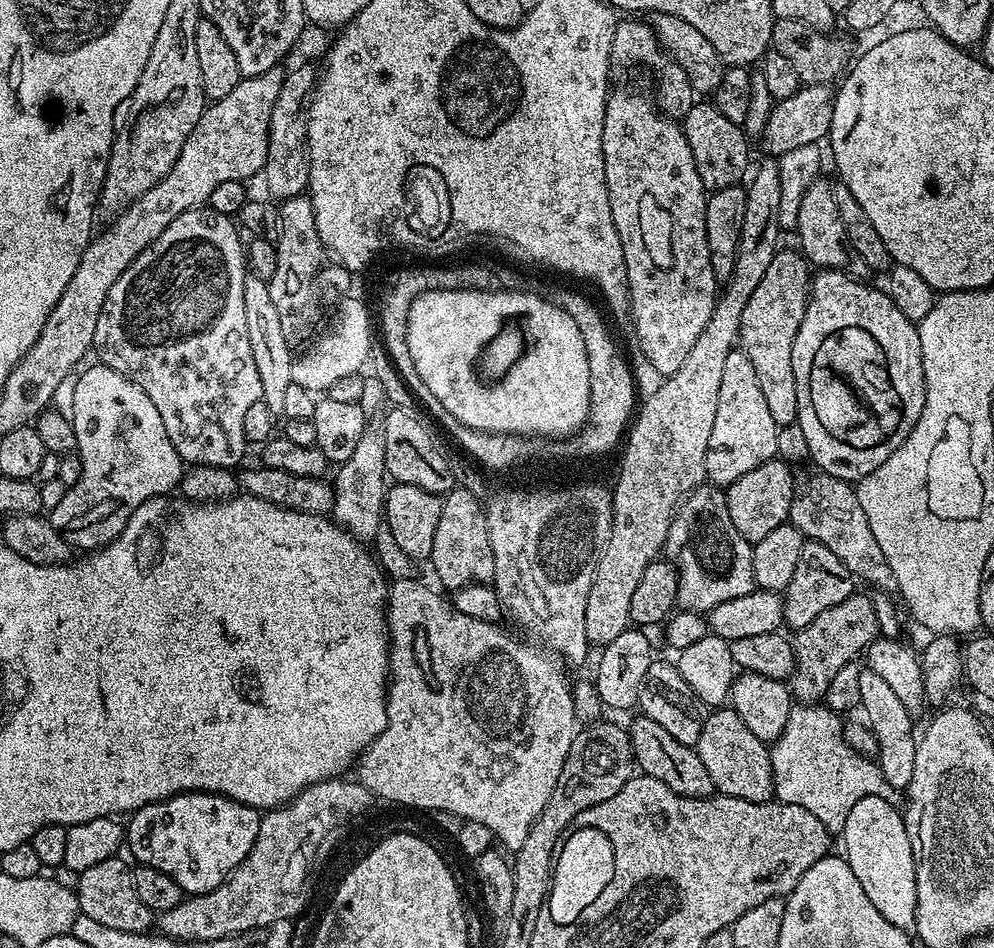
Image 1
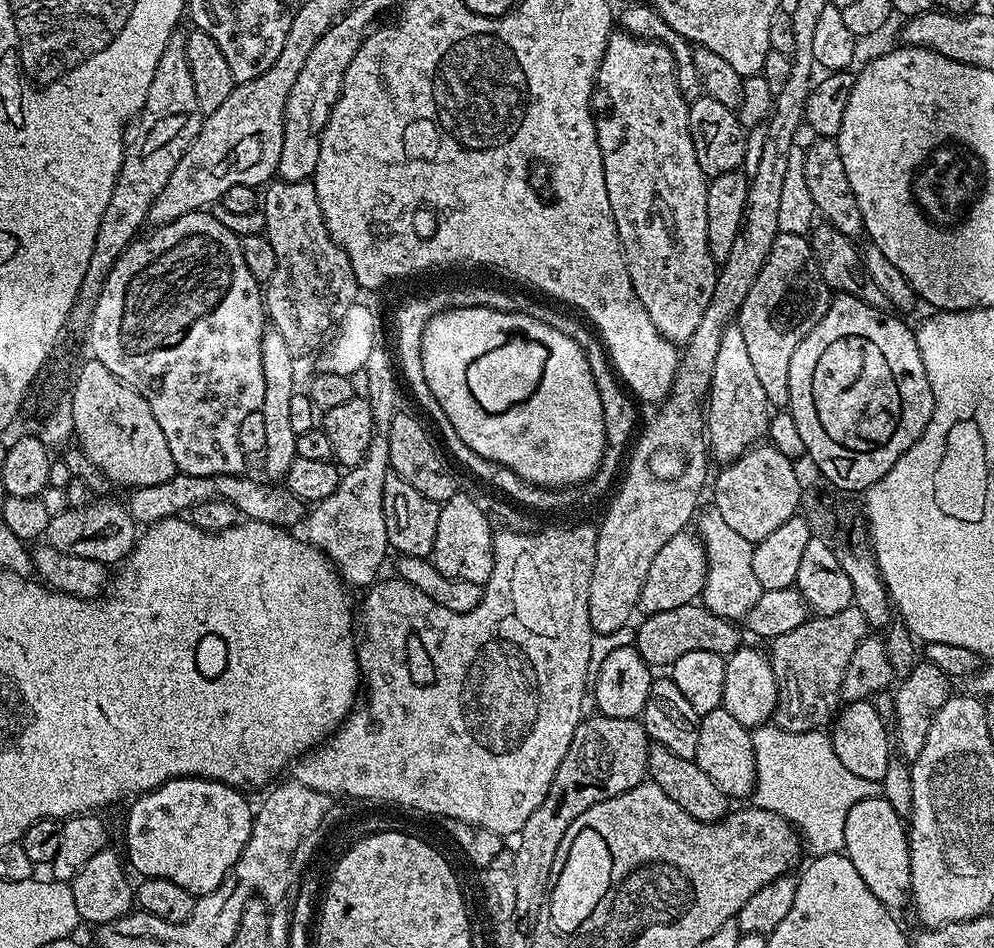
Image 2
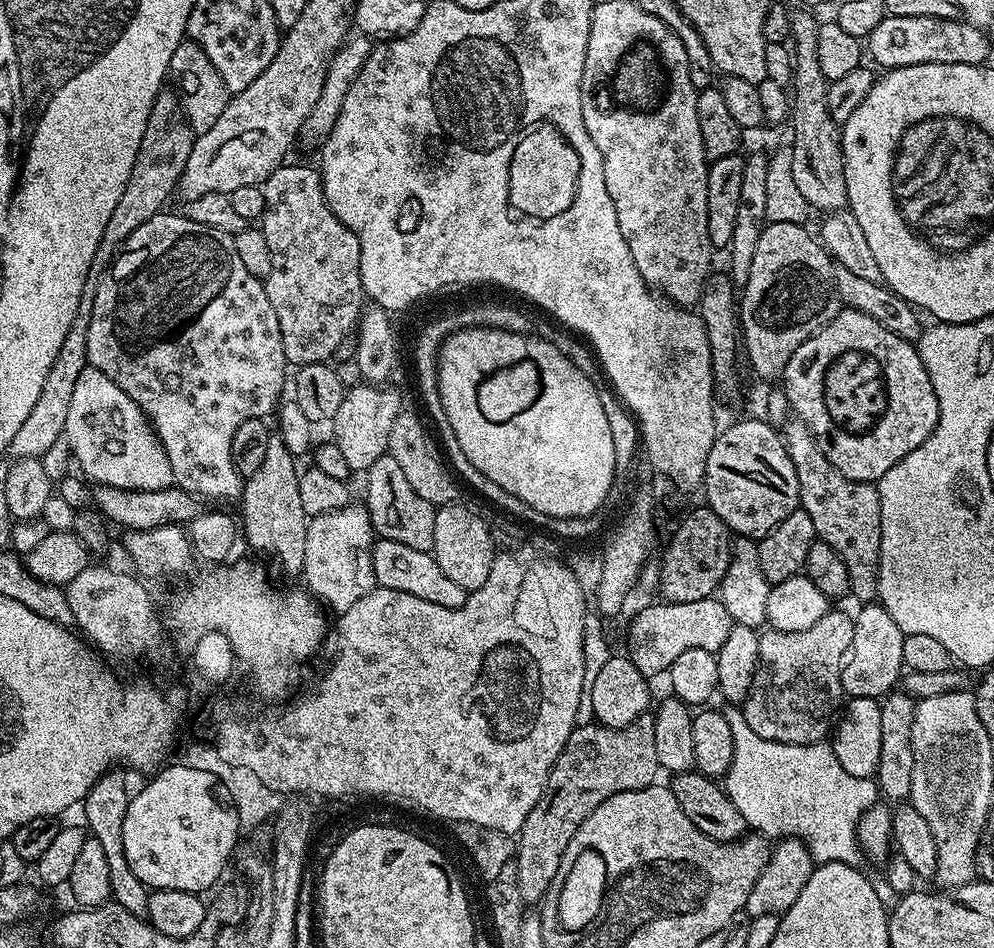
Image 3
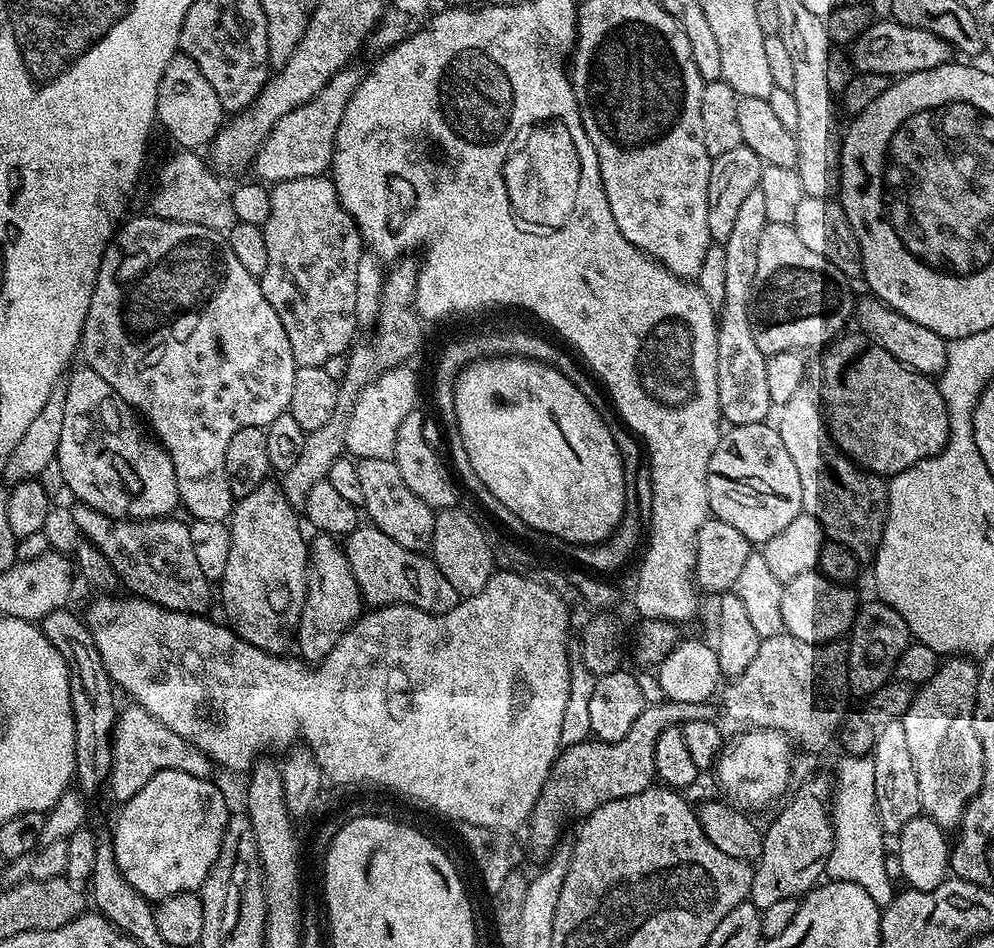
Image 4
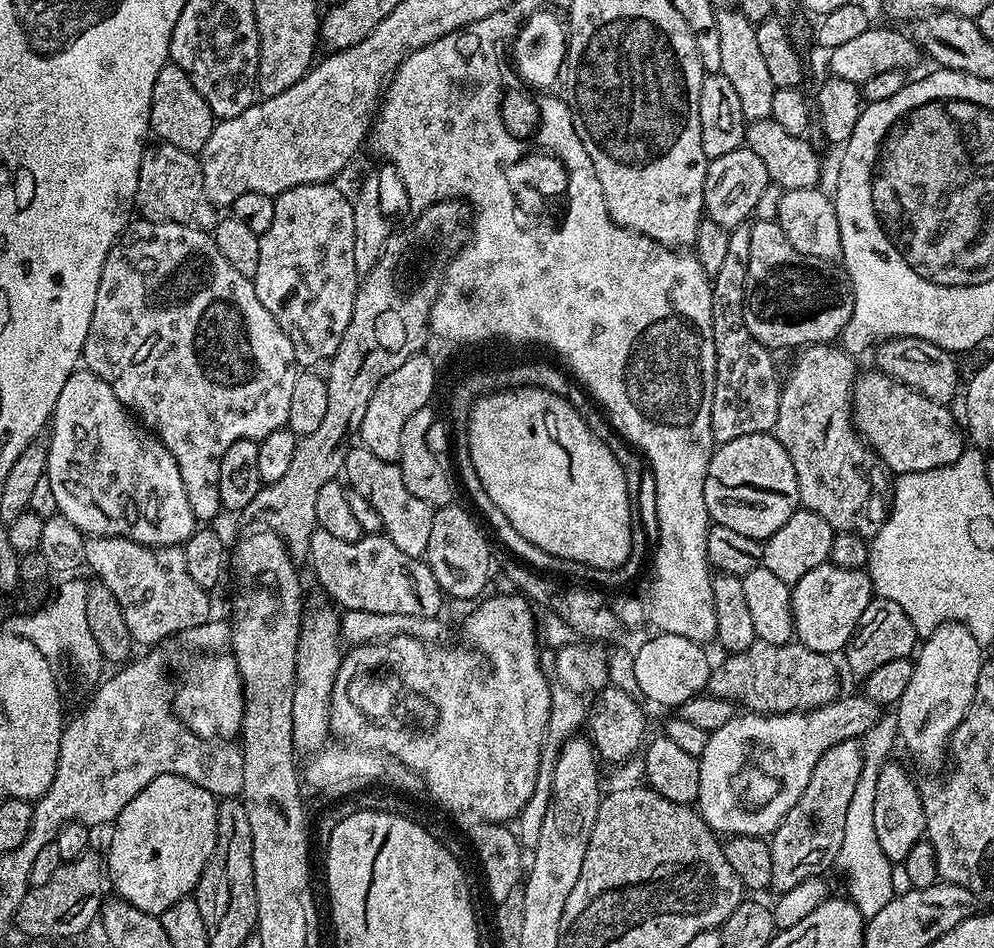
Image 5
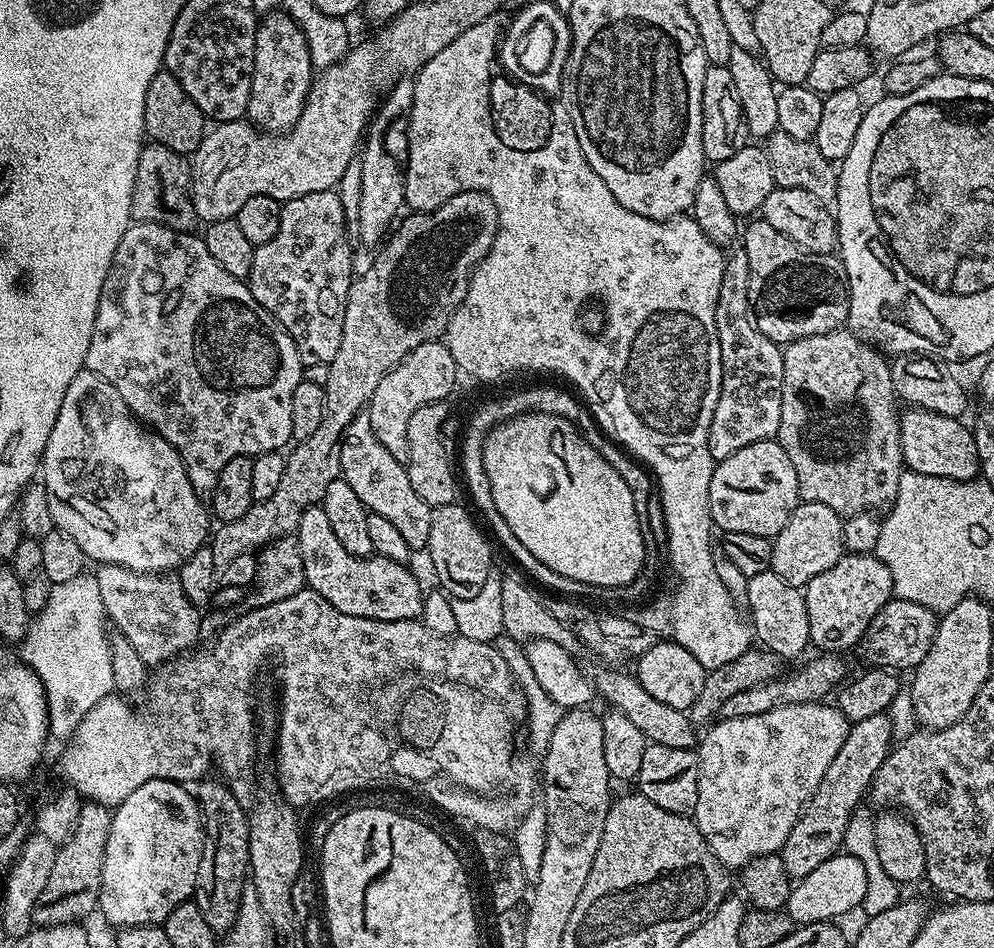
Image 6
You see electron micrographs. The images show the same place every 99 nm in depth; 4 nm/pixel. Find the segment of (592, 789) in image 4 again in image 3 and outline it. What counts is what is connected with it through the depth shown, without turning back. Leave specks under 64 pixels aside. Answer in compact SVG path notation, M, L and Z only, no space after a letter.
M651 715L639 716L625 728L605 728L603 724L595 722L573 728L567 746L562 750L562 754L558 754L550 770L542 798L538 798L534 810L526 814L526 822L522 822L518 833L514 859L518 870L518 894L522 894L525 905L539 905L543 901L554 874L558 874L558 862L562 862L562 854L570 838L574 838L574 830L578 830L578 826L582 826L582 822L586 822L586 818L590 818L590 814L594 814L594 810L598 810L598 806L602 806L606 798L614 798L614 794L622 794L626 790L649 788L657 783L656 772L660 771L658 754L654 747L654 722Z

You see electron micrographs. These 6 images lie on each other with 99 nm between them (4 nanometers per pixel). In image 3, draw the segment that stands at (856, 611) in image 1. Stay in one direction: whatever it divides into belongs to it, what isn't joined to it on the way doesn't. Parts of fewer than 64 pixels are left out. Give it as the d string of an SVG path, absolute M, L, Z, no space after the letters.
M829 610L810 630L760 632L760 671L754 674L751 693L742 705L746 722L758 738L783 744L819 744L833 731L834 717L845 699L842 670L852 650L855 625L851 615Z

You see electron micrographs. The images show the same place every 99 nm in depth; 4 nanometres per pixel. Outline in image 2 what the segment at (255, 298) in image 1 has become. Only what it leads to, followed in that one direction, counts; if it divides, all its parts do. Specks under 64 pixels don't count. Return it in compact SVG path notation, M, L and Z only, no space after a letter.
M265 327L262 338L262 378L266 378L266 394L262 394L262 406L259 412L266 425L266 446L262 453L265 472L263 475L272 482L283 481L290 470L290 462L294 462L296 457L297 435L293 424L290 423L290 398L294 398L298 390L296 364L298 364L297 357L290 354L290 346L286 346L282 334L278 334L278 330L274 327Z

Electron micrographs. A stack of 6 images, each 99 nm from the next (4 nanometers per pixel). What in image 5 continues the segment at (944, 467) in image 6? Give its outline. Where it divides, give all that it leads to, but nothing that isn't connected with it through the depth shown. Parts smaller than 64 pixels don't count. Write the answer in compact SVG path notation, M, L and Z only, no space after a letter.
M861 371L857 375L855 384L852 385L852 422L856 426L856 431L880 456L880 461L887 466L888 471L893 474L921 472L950 466L954 462L958 462L958 458L966 447L966 436L958 420L958 425L956 425L956 420L952 417L950 410L951 407L948 404L940 404L937 400L926 398L918 390L898 382L882 371L871 371Z

